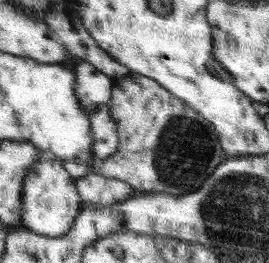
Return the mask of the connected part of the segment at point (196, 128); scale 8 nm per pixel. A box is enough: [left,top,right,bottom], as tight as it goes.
[63,71,224,196]

